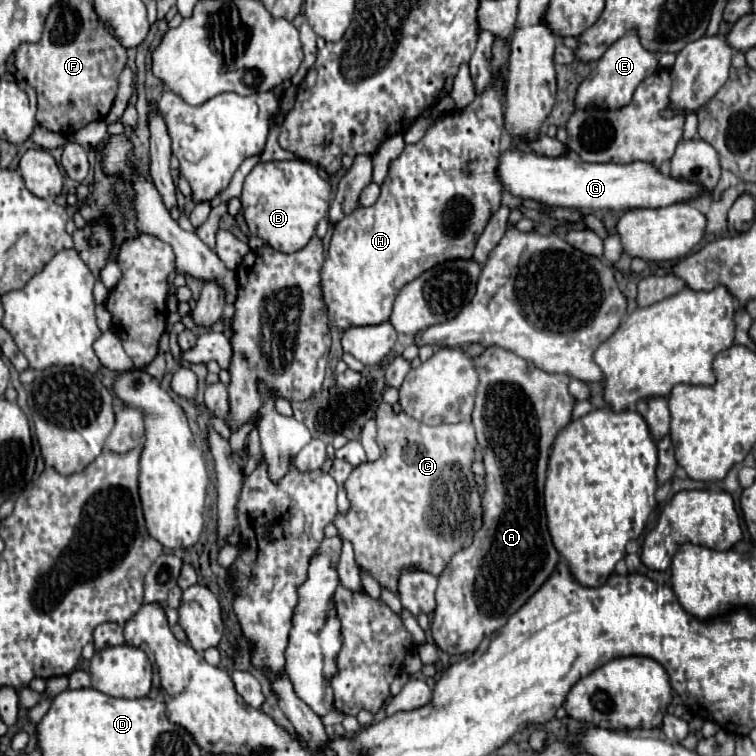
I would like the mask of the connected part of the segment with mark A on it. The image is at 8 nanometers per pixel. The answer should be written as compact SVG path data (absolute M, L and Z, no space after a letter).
M487 346L473 358L473 364L479 370L479 384L471 420L485 464L485 490L481 492L483 526L475 532L471 546L455 552L439 576L431 634L435 644L447 654L473 652L485 636L499 630L505 620L515 614L555 572L561 556L547 530L543 488L553 440L557 432L571 422L575 406L575 398L569 394L567 374L547 374L533 362L519 358L509 350Z

